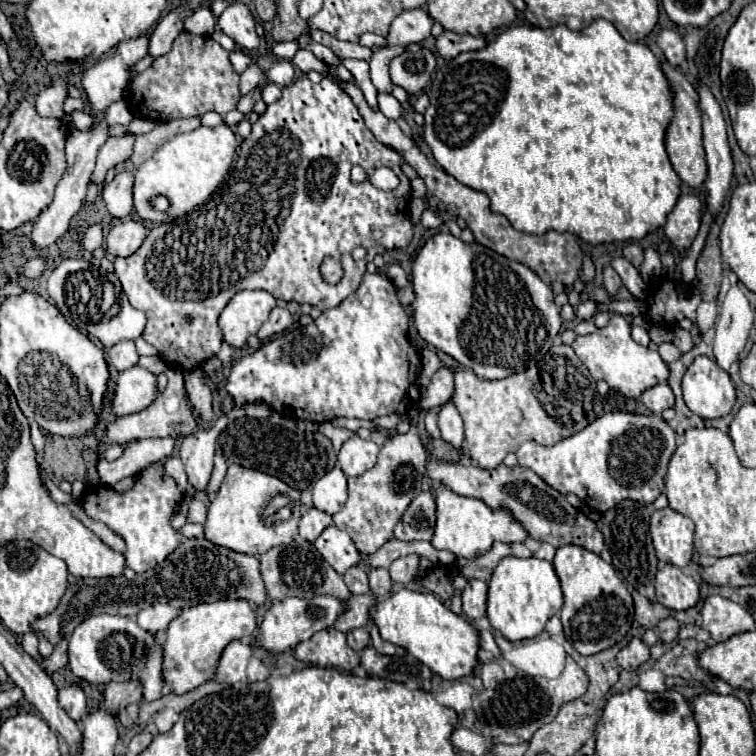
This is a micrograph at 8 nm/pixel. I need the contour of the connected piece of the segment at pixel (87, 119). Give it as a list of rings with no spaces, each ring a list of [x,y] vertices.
[[[87,111],[73,112],[71,116],[76,129],[79,131],[87,131],[92,126],[92,117]]]

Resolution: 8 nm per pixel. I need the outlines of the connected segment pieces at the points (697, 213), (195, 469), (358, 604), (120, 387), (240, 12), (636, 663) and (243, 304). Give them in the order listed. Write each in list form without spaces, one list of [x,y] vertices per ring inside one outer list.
[[[682,195],[664,225],[664,235],[670,239],[676,251],[684,253],[692,245],[700,229],[700,217],[702,217],[700,199],[696,195]]]
[[[222,415],[216,420],[212,429],[198,429],[182,437],[180,459],[186,467],[188,481],[194,489],[204,489],[208,485],[217,438],[228,423],[230,423],[228,417]]]
[[[366,593],[366,595],[350,595],[346,601],[344,601],[344,611],[338,615],[334,627],[340,629],[342,633],[348,633],[352,629],[358,629],[358,627],[366,627],[370,623],[370,617],[368,617],[368,609],[374,605],[376,597]]]
[[[132,367],[118,373],[112,415],[130,415],[146,409],[156,399],[156,377],[142,367]]]
[[[232,1],[228,9],[220,15],[218,25],[244,49],[256,49],[260,43],[260,37],[256,33],[256,17],[252,9],[242,1]]]
[[[634,637],[624,649],[620,649],[618,653],[618,665],[626,671],[634,671],[638,669],[642,663],[646,663],[650,659],[650,649],[648,645],[642,643],[642,639]]]
[[[238,291],[218,319],[220,329],[224,331],[224,341],[236,349],[244,347],[246,339],[256,335],[262,323],[268,321],[274,305],[276,299],[266,291]]]

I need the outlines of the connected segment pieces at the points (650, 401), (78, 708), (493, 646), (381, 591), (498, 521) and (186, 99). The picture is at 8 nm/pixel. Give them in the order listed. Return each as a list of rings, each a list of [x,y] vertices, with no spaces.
[[[660,383],[660,385],[654,385],[650,387],[648,391],[642,393],[640,401],[656,415],[660,415],[664,409],[672,407],[674,405],[674,393],[670,389],[668,383]]]
[[[70,685],[70,687],[60,689],[58,691],[58,703],[74,721],[80,721],[88,713],[86,695],[80,689],[80,685]]]
[[[472,621],[472,625],[478,630],[479,634],[481,634],[481,646],[484,647],[484,649],[491,651],[497,659],[500,658],[500,649],[491,633],[487,630],[481,629],[474,621]]]
[[[376,567],[376,569],[370,569],[368,573],[370,577],[370,589],[376,597],[388,597],[390,595],[390,587],[392,587],[392,579],[388,575],[388,569],[382,569],[382,567]]]
[[[440,485],[436,489],[436,505],[438,505],[438,509],[436,509],[438,519],[436,519],[432,545],[436,549],[452,551],[456,557],[476,559],[480,553],[486,553],[494,541],[522,543],[528,537],[522,523],[516,521],[508,509],[504,509],[504,507],[490,509],[482,499],[456,495],[446,485]]]
[[[186,31],[180,33],[170,53],[156,57],[146,71],[132,75],[128,81],[126,103],[130,113],[136,119],[172,121],[184,117],[202,117],[208,111],[224,115],[236,109],[236,103],[242,97],[238,87],[240,75],[232,69],[228,55],[230,53],[208,35],[192,35]]]

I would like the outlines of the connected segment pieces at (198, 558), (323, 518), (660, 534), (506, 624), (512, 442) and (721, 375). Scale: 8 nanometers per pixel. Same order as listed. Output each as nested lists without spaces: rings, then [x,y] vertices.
[[[184,539],[184,545],[178,545],[160,565],[158,569],[148,569],[138,575],[136,581],[128,581],[126,577],[110,577],[110,579],[80,579],[76,585],[70,585],[66,595],[62,597],[58,609],[46,617],[40,617],[32,623],[32,627],[44,633],[50,643],[58,643],[60,639],[68,639],[72,631],[90,615],[110,613],[122,617],[136,617],[136,613],[154,601],[168,603],[176,609],[188,609],[198,603],[210,603],[218,599],[244,597],[254,605],[262,605],[266,601],[264,581],[260,577],[258,559],[252,555],[240,555],[226,547],[218,547],[212,541],[200,539]]]
[[[312,507],[300,519],[300,537],[314,543],[328,525],[332,525],[332,517],[328,513]]]
[[[670,507],[656,509],[650,517],[650,537],[662,563],[686,567],[692,561],[694,523],[686,515]]]
[[[504,557],[492,579],[488,589],[488,621],[500,631],[508,641],[522,641],[536,637],[544,631],[546,621],[562,609],[562,589],[560,579],[550,561],[538,557]]]
[[[460,367],[454,371],[454,395],[450,401],[464,419],[466,453],[478,467],[498,467],[510,451],[516,451],[528,439],[550,447],[574,433],[574,429],[568,429],[550,417],[548,407],[540,405],[532,387],[532,381],[528,381],[524,373],[500,381],[482,381],[470,369]]]
[[[696,357],[682,379],[684,401],[702,419],[718,419],[736,403],[734,383],[720,365],[708,357]]]

